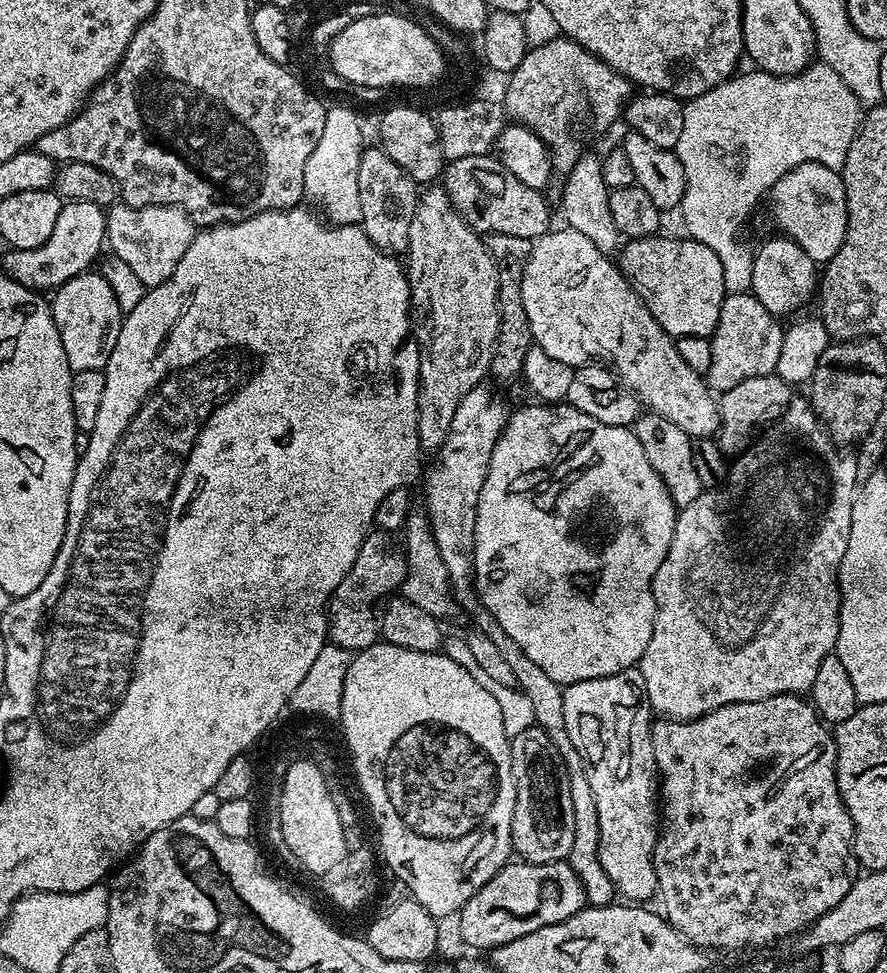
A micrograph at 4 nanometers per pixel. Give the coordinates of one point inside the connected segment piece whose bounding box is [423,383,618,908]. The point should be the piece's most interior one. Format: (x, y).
(455, 480)

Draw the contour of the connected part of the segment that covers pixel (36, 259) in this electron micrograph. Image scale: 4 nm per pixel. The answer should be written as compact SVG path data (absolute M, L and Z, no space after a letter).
M70 200L61 203L58 222L54 222L50 238L46 238L46 242L42 242L42 246L34 250L5 251L2 268L10 278L14 278L22 286L34 288L44 294L47 293L47 288L61 288L66 282L70 282L70 278L89 271L101 259L100 247L103 249L105 244L105 209L92 201Z

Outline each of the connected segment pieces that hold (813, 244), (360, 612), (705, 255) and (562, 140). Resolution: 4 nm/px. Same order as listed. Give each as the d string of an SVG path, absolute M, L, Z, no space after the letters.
M802 162L794 170L782 174L782 178L778 178L778 182L774 182L774 186L770 190L770 200L771 196L772 220L780 227L777 229L794 242L798 242L798 246L802 246L802 250L806 250L806 254L810 254L810 258L816 261L817 265L827 264L830 258L834 258L834 254L838 254L838 250L846 238L848 211L846 210L844 177L837 169L822 166L818 162Z
M373 530L362 542L350 574L338 582L328 602L328 639L350 653L366 650L381 639L378 609L399 589L406 578L406 561L399 547L392 545L389 533Z
M664 235L643 236L637 240L629 239L618 253L618 267L627 276L638 298L642 298L646 310L654 314L654 322L658 322L658 326L662 326L662 330L666 330L668 336L711 337L718 326L718 316L722 314L722 302L726 295L722 278L722 262L718 262L718 254L714 254L710 246L702 246L691 238L680 241L671 240Z
M567 38L548 40L545 44L529 47L512 73L507 77L502 107L515 123L524 124L542 138L552 153L552 170L557 177L567 178L582 154L576 137L576 124L592 112L596 128L608 128L624 115L624 106L634 95L632 81L615 72L606 62L578 42Z

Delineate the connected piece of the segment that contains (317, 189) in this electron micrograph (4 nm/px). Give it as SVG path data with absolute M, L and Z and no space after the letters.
M344 106L328 108L325 129L306 162L303 175L304 191L311 200L316 200L325 210L325 217L333 224L355 224L361 218L361 203L358 189L358 165L366 146L357 114Z

